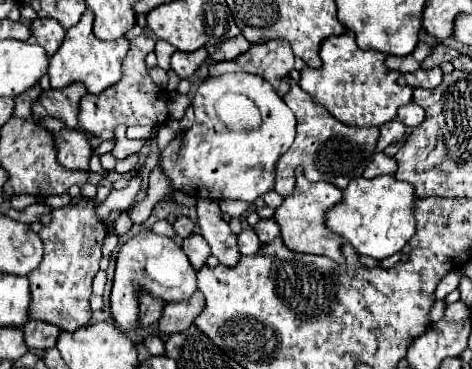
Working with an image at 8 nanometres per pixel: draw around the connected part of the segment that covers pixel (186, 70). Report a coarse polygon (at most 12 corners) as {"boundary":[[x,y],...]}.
{"boundary":[[205,48],[175,52],[171,70],[179,78],[189,78],[209,58]]}

